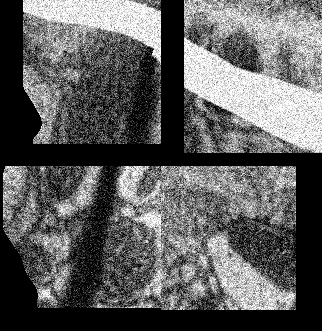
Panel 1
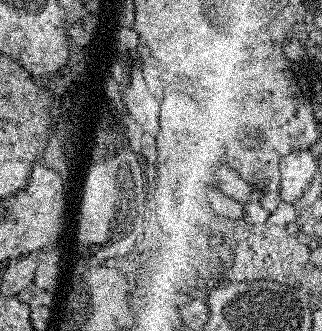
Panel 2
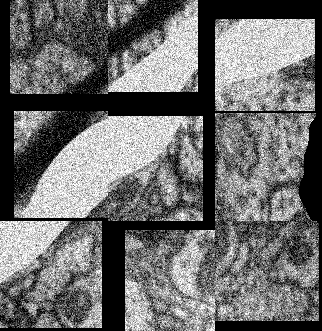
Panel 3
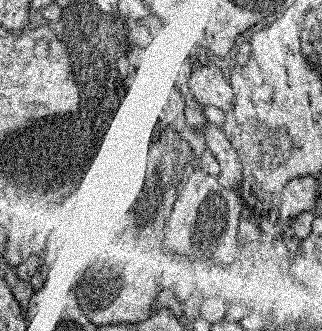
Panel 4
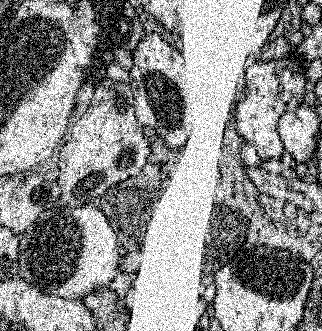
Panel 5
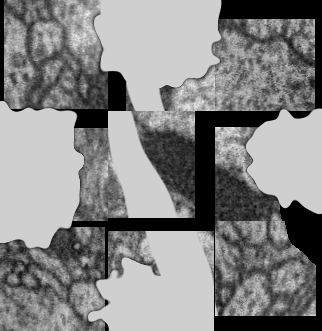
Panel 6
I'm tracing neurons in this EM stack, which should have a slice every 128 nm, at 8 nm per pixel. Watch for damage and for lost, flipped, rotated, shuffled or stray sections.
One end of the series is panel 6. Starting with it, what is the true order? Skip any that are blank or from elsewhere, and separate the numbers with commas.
6, 3, 4, 2, 5, 1

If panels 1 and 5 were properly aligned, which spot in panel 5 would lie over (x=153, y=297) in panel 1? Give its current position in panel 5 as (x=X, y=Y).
(x=64, y=300)

